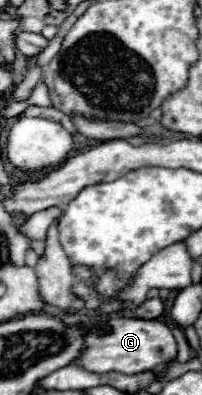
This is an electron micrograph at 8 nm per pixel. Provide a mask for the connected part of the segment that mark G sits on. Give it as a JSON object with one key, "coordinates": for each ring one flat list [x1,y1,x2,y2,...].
{"coordinates":[[62,315,66,323,84,323,84,325,94,325,100,321,106,321,110,325,110,331,100,331,100,329,90,329,86,335,86,353,78,361,84,369,94,371,94,373,142,373,148,369,156,369,160,365,168,365,170,361,176,361,178,345,176,339,170,331,170,327,162,319,126,319,126,317,96,317,90,319,86,315]]}

